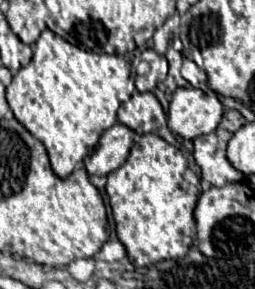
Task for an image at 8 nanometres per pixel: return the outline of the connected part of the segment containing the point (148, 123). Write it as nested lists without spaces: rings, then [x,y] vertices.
[[[135,92],[127,102],[121,104],[117,112],[117,120],[131,128],[135,134],[159,134],[165,142],[179,148],[185,158],[190,161],[191,154],[177,142],[174,134],[167,128],[165,112],[151,92]]]

